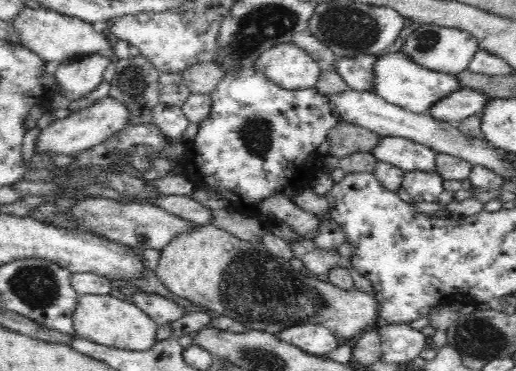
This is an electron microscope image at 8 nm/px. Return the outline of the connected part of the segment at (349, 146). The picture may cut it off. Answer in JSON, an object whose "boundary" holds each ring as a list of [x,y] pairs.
{"boundary":[[[343,122],[329,132],[327,140],[332,142],[332,148],[328,154],[342,159],[344,156],[369,152],[379,144],[379,134],[367,130],[361,126]]]}

